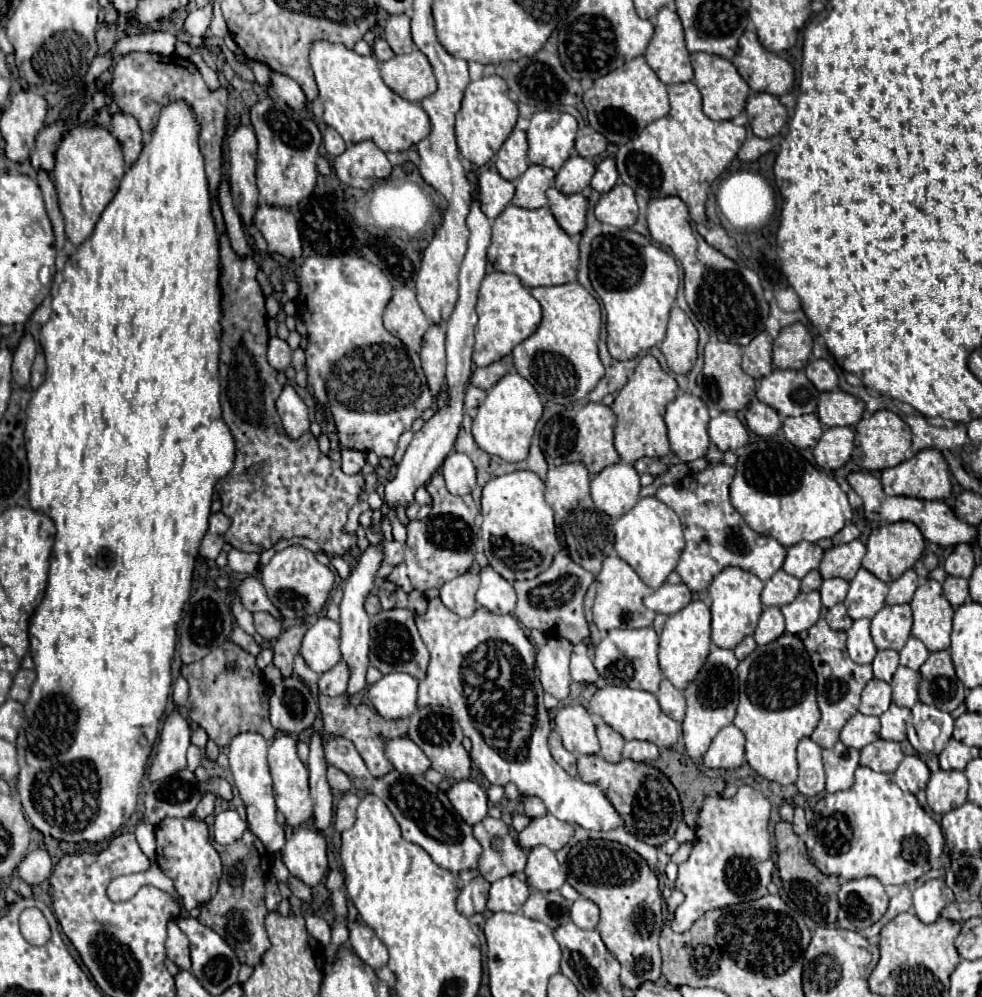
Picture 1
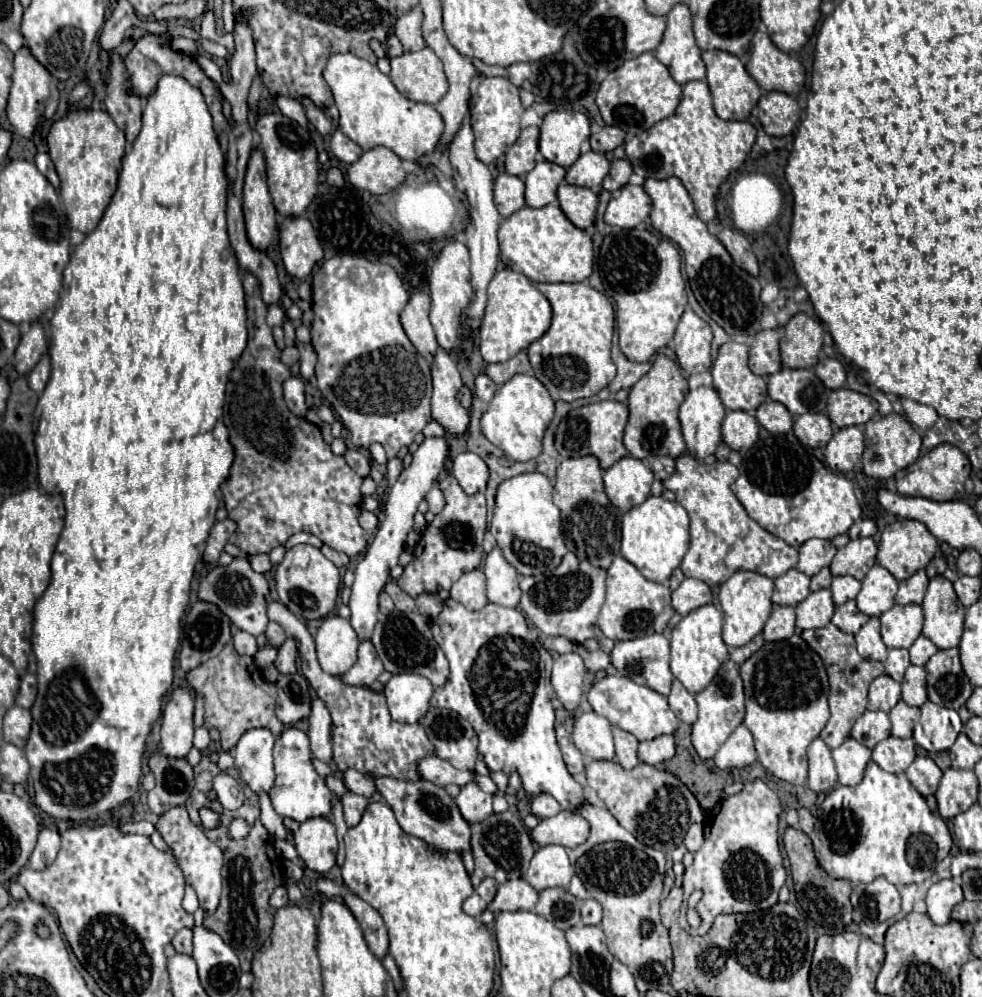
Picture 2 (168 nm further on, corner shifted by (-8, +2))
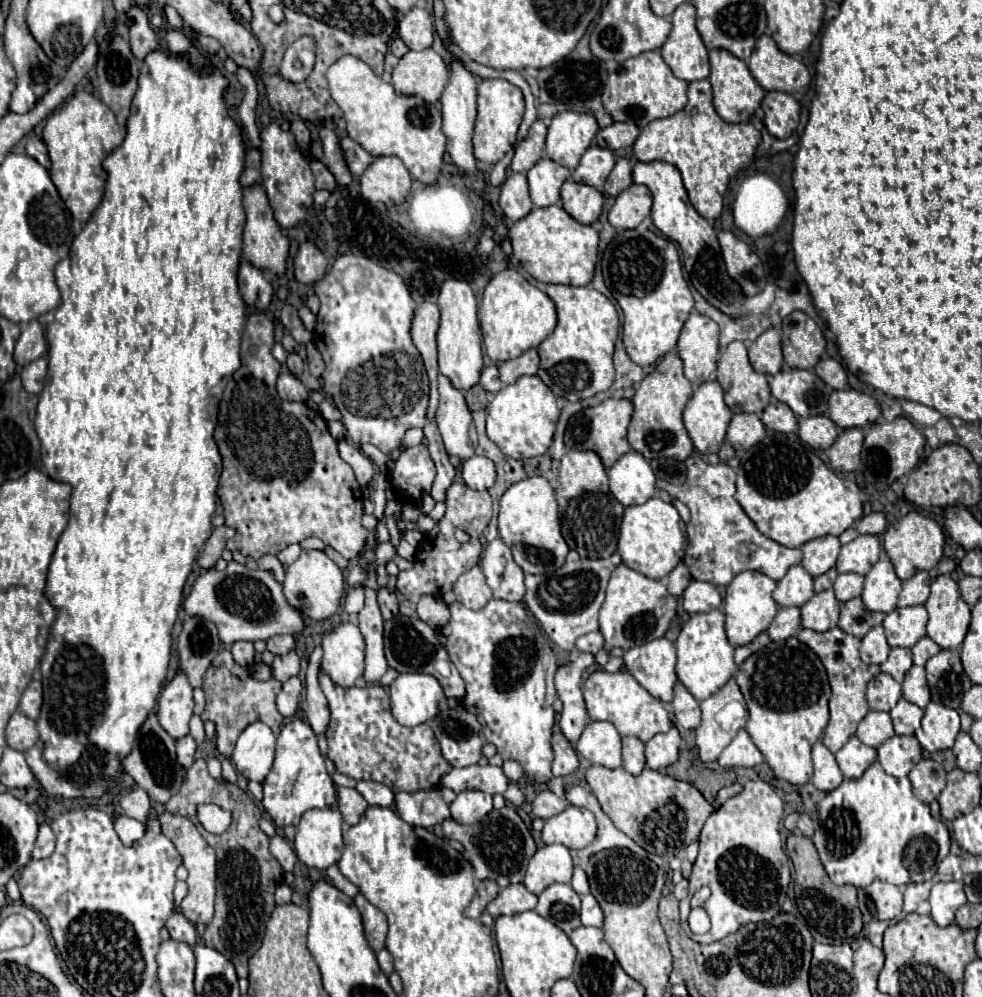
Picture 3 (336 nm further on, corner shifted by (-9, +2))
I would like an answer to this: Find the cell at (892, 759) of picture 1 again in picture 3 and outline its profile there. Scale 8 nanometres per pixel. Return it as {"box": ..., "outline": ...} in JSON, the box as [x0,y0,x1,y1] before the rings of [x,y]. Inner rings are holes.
{"box":[877,735,921,777],"outline":[[[895,735],[877,749],[877,761],[887,775],[907,777],[909,771],[921,761],[921,745],[913,735]]]}

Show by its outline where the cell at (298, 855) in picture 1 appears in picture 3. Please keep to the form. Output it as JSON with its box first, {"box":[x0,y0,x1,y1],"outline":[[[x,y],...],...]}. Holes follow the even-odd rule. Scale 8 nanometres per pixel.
{"box":[297,809,343,869],"outline":[[[309,809],[297,825],[297,857],[315,869],[327,869],[341,859],[343,819],[337,809]]]}

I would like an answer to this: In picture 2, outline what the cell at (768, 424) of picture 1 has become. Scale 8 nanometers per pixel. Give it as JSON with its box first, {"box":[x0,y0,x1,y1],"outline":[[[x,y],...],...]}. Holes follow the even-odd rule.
{"box":[756,401,794,433],"outline":[[[776,401],[762,403],[756,411],[756,419],[770,433],[788,433],[794,423],[794,417],[790,415],[790,411]]]}

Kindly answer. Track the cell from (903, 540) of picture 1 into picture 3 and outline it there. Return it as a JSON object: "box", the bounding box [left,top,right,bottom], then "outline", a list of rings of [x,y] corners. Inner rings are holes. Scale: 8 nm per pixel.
{"box":[883,511,945,581],"outline":[[[917,511],[907,513],[901,521],[889,525],[885,531],[885,537],[883,537],[885,553],[889,555],[889,561],[893,563],[895,573],[901,581],[913,577],[917,571],[929,571],[931,567],[935,567],[943,555],[943,545],[945,545],[945,537],[943,537],[943,529],[937,525],[937,521],[931,517],[925,517]]]}

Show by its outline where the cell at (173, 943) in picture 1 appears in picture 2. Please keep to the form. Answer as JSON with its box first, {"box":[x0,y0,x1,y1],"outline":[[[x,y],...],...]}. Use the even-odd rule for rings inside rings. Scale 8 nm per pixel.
{"box":[172,929,192,955],"outline":[[[180,929],[180,931],[174,935],[172,945],[174,945],[176,953],[186,953],[186,955],[190,955],[190,953],[192,953],[192,929]]]}

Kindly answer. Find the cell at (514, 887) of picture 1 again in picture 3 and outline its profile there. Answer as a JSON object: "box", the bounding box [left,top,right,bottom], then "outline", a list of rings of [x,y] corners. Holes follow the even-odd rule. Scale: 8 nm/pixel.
{"box":[487,883,537,917],"outline":[[[515,883],[501,889],[499,895],[487,905],[487,911],[493,917],[499,917],[499,915],[523,913],[529,909],[535,909],[535,905],[537,905],[537,895],[529,893],[523,883]]]}

